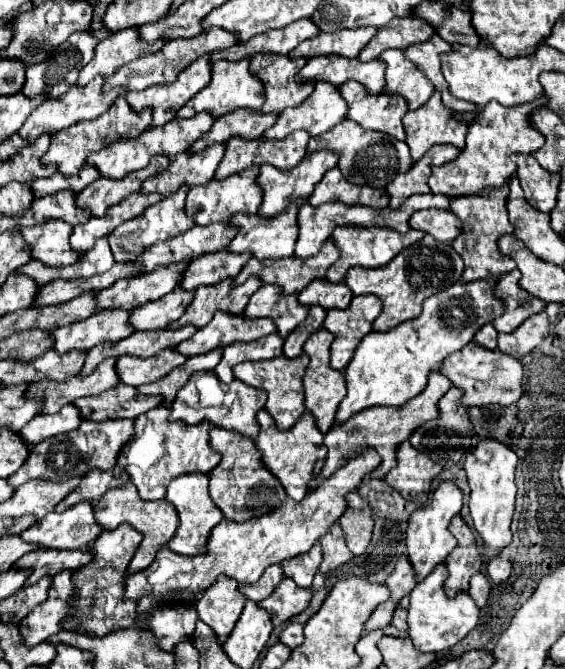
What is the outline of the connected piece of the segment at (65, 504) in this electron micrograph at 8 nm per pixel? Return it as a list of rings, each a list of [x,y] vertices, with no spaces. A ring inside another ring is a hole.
[[[92,471],[92,475],[84,475],[84,479],[80,481],[80,487],[76,487],[76,491],[72,491],[72,495],[66,495],[60,505],[56,507],[58,513],[70,509],[72,505],[80,503],[80,501],[98,501],[114,483],[114,475],[112,473],[102,473],[102,471]]]

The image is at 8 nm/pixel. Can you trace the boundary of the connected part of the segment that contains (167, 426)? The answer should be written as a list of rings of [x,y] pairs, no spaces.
[[[156,407],[134,419],[136,435],[122,449],[122,457],[126,459],[126,473],[136,485],[140,497],[146,501],[164,499],[166,487],[170,485],[172,479],[188,473],[206,475],[220,461],[220,455],[212,453],[208,445],[208,423],[186,425],[180,421],[170,421],[168,415],[170,409]]]

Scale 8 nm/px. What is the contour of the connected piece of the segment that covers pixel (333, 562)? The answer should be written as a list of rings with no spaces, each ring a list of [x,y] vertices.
[[[334,523],[332,531],[328,531],[328,535],[324,539],[320,539],[320,545],[322,545],[322,557],[324,557],[320,571],[324,571],[324,573],[348,563],[354,557],[344,543],[344,533],[338,523]]]

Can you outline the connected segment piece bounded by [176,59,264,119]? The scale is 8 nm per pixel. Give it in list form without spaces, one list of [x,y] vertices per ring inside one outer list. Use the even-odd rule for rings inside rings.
[[[244,59],[244,63],[228,63],[228,61],[220,61],[212,67],[212,79],[210,83],[200,91],[196,93],[178,113],[176,117],[178,119],[184,119],[184,117],[194,117],[202,111],[210,113],[214,119],[226,115],[226,113],[232,113],[234,109],[240,109],[240,107],[246,107],[246,109],[254,109],[254,111],[260,111],[264,103],[264,87],[260,87],[260,81],[248,71],[248,59]]]

